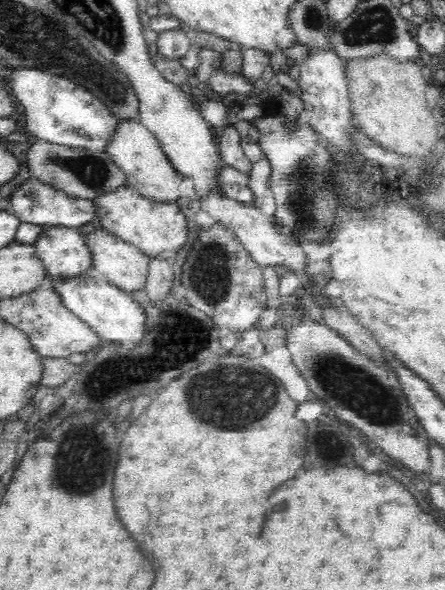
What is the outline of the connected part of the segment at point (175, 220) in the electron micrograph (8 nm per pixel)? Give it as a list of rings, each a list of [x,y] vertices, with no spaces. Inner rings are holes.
[[[127,184],[111,194],[93,198],[93,203],[99,209],[100,228],[137,247],[150,261],[174,262],[183,252],[183,246],[189,242],[187,218],[175,202],[161,204],[152,198],[145,198],[145,195]]]

